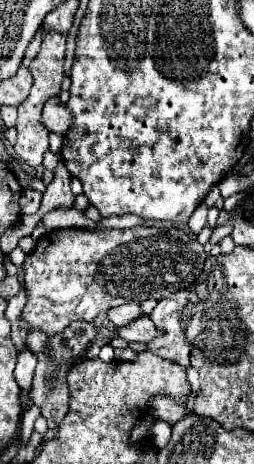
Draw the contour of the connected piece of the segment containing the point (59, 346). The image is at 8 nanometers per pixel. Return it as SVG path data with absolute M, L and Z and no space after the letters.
M70 323L62 333L48 335L44 351L36 355L38 365L36 365L36 373L30 387L30 397L32 397L32 403L40 407L50 429L58 427L70 409L70 391L68 391L66 375L72 369L72 365L80 359L80 355L86 351L88 343L96 339L96 333L98 331L92 323Z

